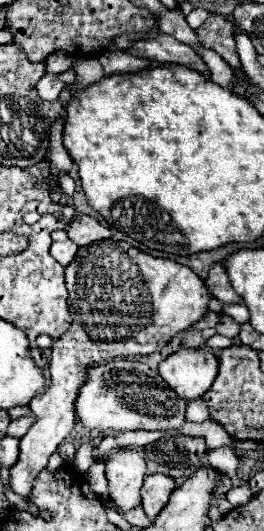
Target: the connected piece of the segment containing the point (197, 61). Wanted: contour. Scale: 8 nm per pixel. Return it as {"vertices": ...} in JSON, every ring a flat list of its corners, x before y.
{"vertices":[[159,33,155,39,149,41,137,41,129,53,137,57,151,59,155,63,167,63,167,65,183,65,189,69,195,69,209,77,209,69,205,69,205,63,201,61,199,53,195,49,189,49,189,45,179,43,175,37]]}

